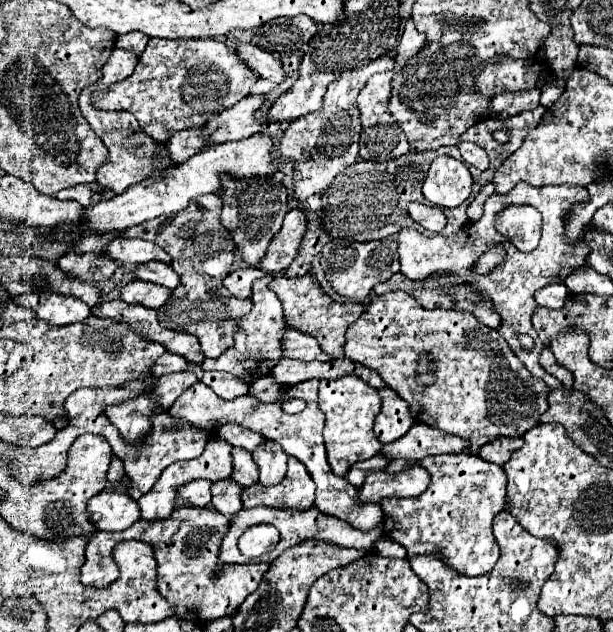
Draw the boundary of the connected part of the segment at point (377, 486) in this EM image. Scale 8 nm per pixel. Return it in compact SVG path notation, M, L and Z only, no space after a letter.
M421 465L405 467L401 473L389 473L385 469L369 473L365 483L359 489L361 503L377 503L385 497L399 497L399 495L421 495L423 489L429 485L429 473Z

